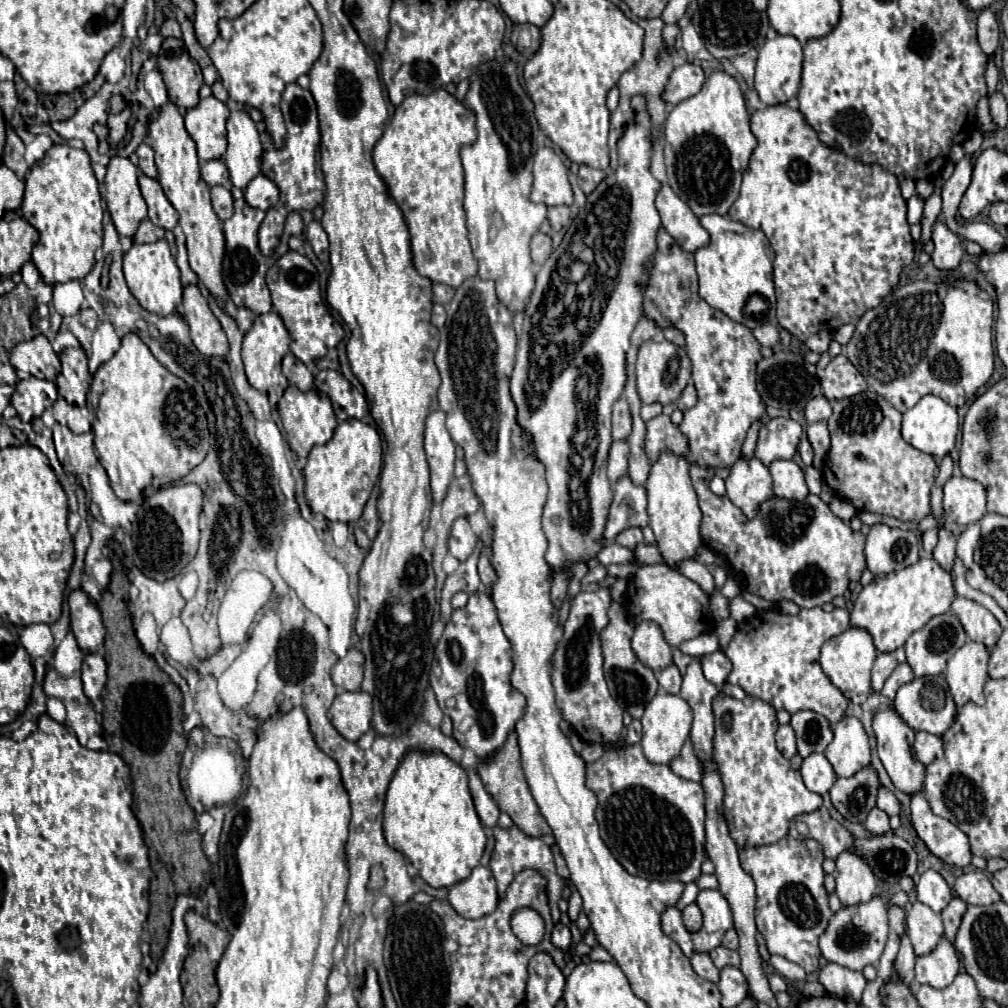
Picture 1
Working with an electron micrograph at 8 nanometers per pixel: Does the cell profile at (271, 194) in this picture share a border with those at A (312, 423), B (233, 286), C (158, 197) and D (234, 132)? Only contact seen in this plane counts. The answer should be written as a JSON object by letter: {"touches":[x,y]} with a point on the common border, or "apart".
{"A":"apart","B":{"touches":[249,205]},"C":"apart","D":{"touches":[250,180]}}

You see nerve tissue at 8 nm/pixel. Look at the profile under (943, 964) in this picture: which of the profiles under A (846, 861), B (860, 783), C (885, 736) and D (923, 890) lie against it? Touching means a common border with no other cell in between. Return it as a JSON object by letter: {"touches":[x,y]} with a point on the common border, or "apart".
{"A":"apart","B":"apart","C":"apart","D":"apart"}

